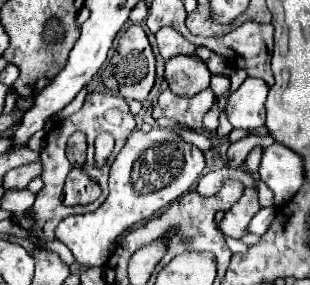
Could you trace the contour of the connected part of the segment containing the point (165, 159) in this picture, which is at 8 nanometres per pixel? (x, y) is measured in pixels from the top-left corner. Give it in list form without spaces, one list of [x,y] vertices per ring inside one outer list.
[[[174,126],[152,128],[148,134],[144,134],[142,130],[134,130],[112,162],[110,194],[106,202],[90,214],[70,216],[62,220],[54,230],[54,238],[66,244],[82,266],[102,266],[108,260],[110,250],[114,248],[116,238],[124,230],[128,230],[136,222],[150,218],[176,198],[184,196],[196,184],[204,166],[204,152],[194,144],[184,142]]]

